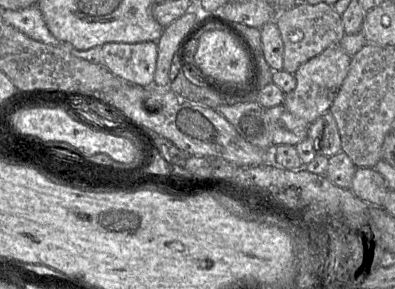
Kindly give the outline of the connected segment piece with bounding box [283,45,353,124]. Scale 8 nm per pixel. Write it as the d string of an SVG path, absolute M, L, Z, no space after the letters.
M332 45L302 64L294 73L296 87L285 95L283 105L294 116L304 119L309 124L313 123L318 117L329 111L348 74L352 57L340 45Z

